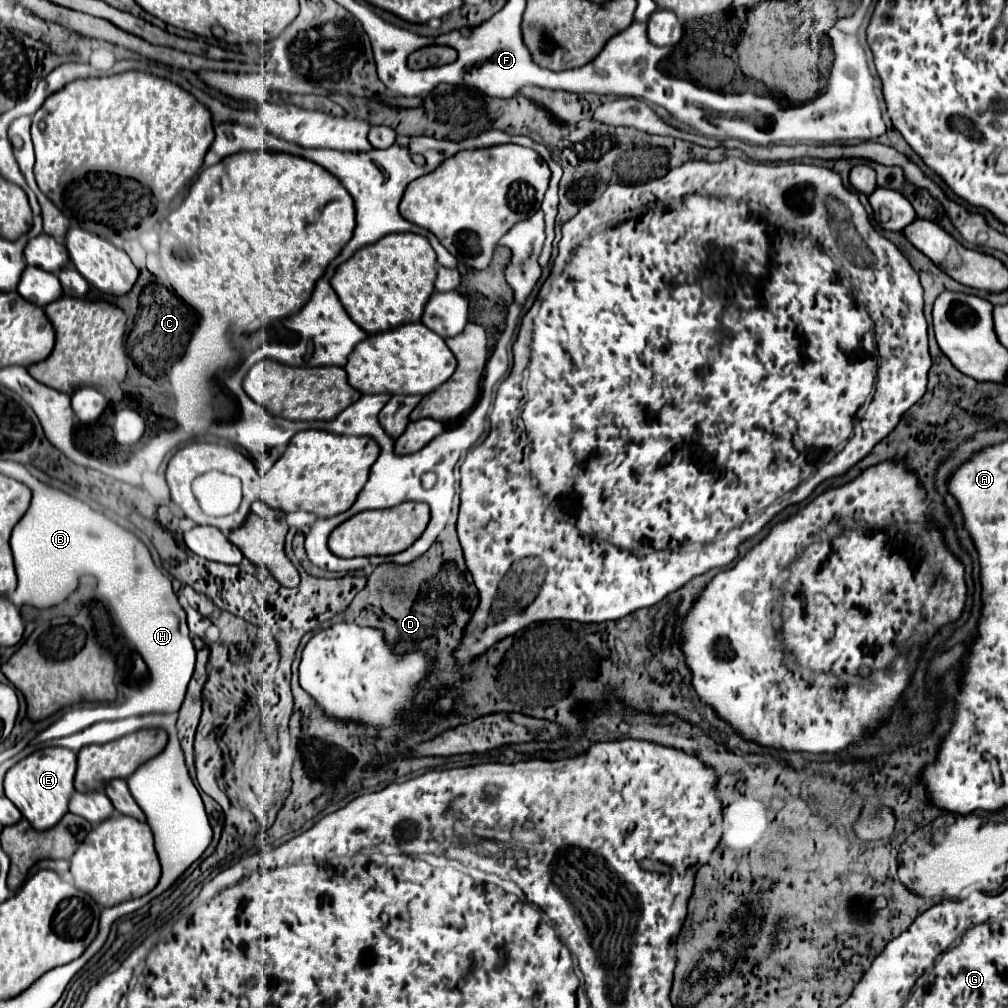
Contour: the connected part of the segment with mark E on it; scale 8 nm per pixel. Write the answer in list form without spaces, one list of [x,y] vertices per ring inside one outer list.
[[[47,747],[31,753],[13,765],[5,775],[5,795],[15,803],[23,817],[37,829],[47,831],[67,813],[67,803],[73,795],[73,777],[77,755],[65,747]]]

